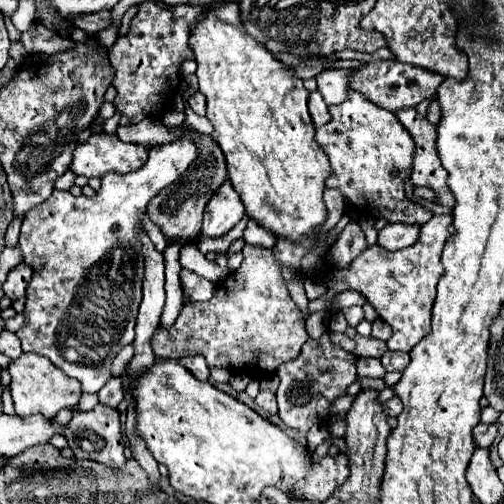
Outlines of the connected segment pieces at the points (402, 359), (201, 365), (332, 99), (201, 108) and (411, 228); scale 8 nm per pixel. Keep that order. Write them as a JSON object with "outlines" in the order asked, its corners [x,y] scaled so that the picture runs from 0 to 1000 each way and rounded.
{"outlines":[[[[766,696],[766,704],[754,712],[766,736],[802,736],[802,728],[810,724],[813,708],[802,696]]],[[[389,704],[389,708],[361,708],[357,712],[361,728],[369,728],[377,740],[385,740],[389,752],[397,756],[409,756],[417,748],[417,732],[409,724],[409,712],[401,704]]],[[[671,137],[671,141],[639,141],[627,153],[631,181],[639,185],[639,192],[651,208],[671,208],[690,196],[698,145],[702,145],[702,137]]],[[[389,181],[389,185],[373,196],[373,208],[377,208],[377,216],[381,216],[385,224],[409,228],[409,196],[405,196],[405,188],[401,188],[397,181]]],[[[770,442],[758,458],[750,458],[750,486],[774,498],[813,490],[829,478],[829,458],[833,458],[833,446]]]]}

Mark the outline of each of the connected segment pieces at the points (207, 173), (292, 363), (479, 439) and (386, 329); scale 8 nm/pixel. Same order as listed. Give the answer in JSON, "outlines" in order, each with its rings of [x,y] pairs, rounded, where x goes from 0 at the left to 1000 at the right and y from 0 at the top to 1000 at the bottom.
{"outlines":[[[[361,252],[361,272],[377,272],[393,284],[397,312],[385,319],[385,327],[373,331],[373,339],[365,347],[357,347],[345,363],[337,363],[310,391],[298,395],[298,403],[290,411],[290,427],[321,454],[321,462],[329,466],[333,478],[361,470],[365,482],[385,482],[385,474],[393,470],[397,450],[401,450],[405,411],[417,399],[417,391],[425,387],[425,379],[452,355],[452,347],[448,347],[448,315],[440,308],[440,296],[417,268],[401,268],[373,252]]],[[[643,661],[627,677],[607,677],[595,704],[560,720],[548,732],[548,744],[556,748],[556,764],[548,776],[552,819],[567,847],[603,863],[619,843],[643,843],[651,835],[655,800],[667,788],[687,784],[687,768],[706,756],[706,708],[663,685],[651,661]]],[[[948,839],[940,847],[940,875],[944,875],[944,887],[972,887],[980,879],[988,863],[988,851],[984,843],[964,843],[964,839]]],[[[746,633],[738,641],[738,669],[746,673],[774,673],[778,657],[774,657],[774,645],[766,645],[758,633]]]]}

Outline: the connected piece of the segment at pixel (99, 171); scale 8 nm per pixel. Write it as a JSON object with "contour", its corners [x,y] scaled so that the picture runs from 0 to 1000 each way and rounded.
{"contour":[[[179,268],[171,284],[147,296],[139,339],[167,351],[206,351],[210,343],[258,343],[278,335],[294,315],[286,288],[246,284],[230,268]]]}

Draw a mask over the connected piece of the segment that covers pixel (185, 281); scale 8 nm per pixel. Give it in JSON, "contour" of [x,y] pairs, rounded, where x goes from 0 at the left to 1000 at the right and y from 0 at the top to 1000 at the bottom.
{"contour":[[[361,534],[357,562],[381,597],[417,597],[425,589],[425,577],[429,577],[421,558],[393,550],[389,542],[381,542],[373,534]]]}

